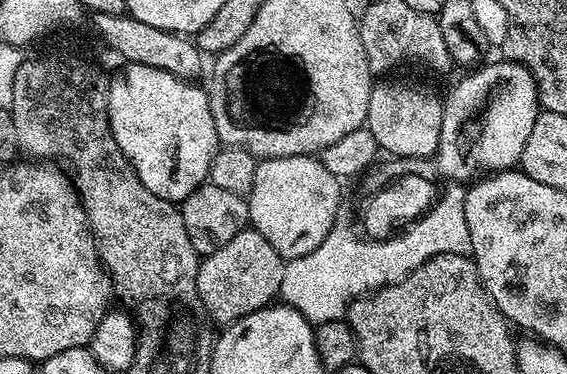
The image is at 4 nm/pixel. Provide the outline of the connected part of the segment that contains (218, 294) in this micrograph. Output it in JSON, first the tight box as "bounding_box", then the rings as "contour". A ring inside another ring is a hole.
{"bounding_box":[198,230,286,326],"contour":[[[255,230],[236,234],[228,246],[220,246],[198,265],[198,293],[205,311],[218,326],[229,326],[241,316],[267,307],[279,295],[286,265],[267,238]]]}

